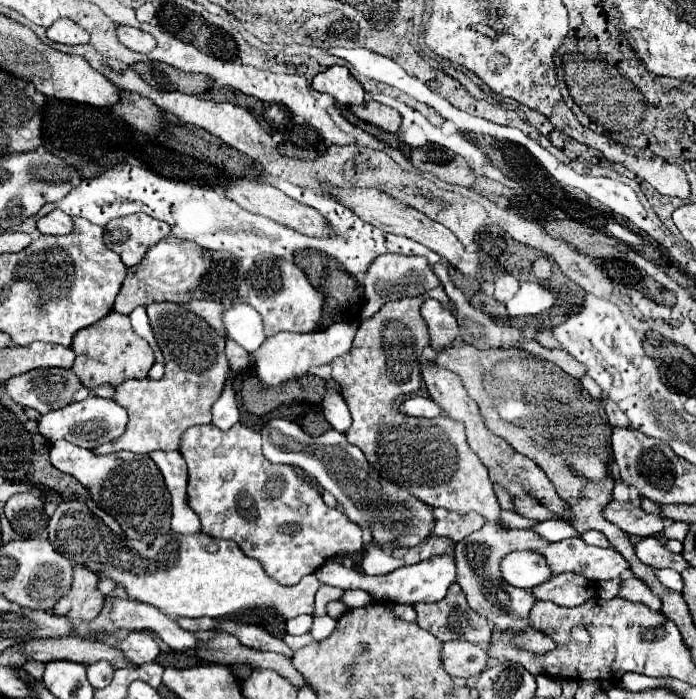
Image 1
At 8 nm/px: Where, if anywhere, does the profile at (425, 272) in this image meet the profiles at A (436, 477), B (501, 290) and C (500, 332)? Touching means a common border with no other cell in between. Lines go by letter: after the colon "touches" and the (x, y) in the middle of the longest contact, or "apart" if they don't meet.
A: touches (391, 301)
B: apart
C: touches (435, 275)

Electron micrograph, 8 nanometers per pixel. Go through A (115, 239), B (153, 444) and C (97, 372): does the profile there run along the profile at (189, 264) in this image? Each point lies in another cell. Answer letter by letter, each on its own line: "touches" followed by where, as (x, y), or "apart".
A: touches (146, 252)
B: touches (165, 301)
C: touches (120, 313)

